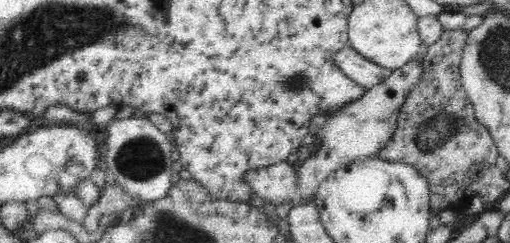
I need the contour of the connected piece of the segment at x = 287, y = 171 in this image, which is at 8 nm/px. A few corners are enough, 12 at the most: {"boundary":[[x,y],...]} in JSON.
{"boundary":[[287,161],[250,169],[253,193],[275,206],[297,196]]}

